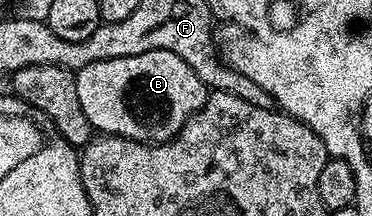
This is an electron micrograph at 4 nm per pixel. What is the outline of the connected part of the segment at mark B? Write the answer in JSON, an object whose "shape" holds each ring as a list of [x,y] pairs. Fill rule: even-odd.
{"shape":[[[146,51],[142,55],[126,55],[122,59],[102,59],[75,70],[78,87],[78,103],[82,103],[82,115],[90,119],[97,134],[109,137],[125,137],[131,141],[163,143],[172,140],[189,117],[204,106],[210,92],[207,85],[194,75],[185,61],[170,51]]]}

